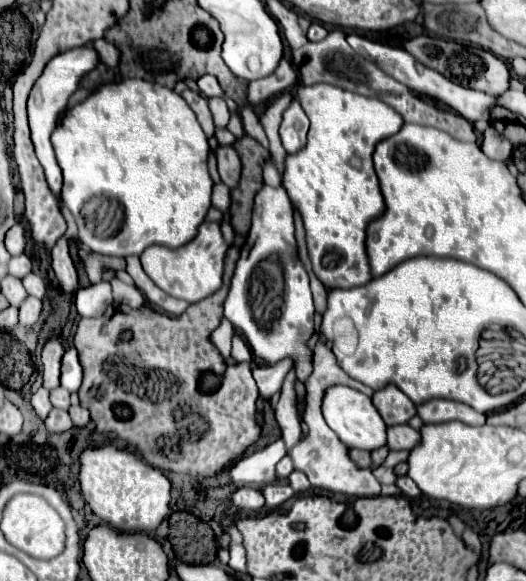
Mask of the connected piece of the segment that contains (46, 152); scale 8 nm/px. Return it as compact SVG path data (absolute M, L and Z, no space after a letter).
M92 45L86 47L74 47L70 51L60 53L58 57L54 57L46 69L42 71L42 77L38 77L38 81L34 83L34 89L30 93L30 101L28 101L28 119L30 119L30 131L32 131L32 143L36 147L36 155L46 171L46 181L50 185L50 189L54 189L54 193L60 193L62 189L62 171L58 167L56 155L54 155L54 147L50 141L52 131L58 125L58 119L64 115L64 111L68 109L68 99L70 95L80 87L82 79L94 71L100 65L100 57L96 53L96 49Z

